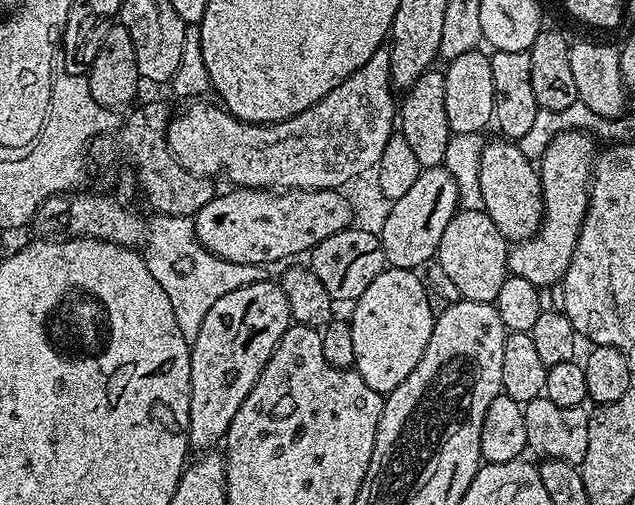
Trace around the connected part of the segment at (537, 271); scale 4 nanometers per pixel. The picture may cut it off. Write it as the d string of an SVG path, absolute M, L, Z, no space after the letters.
M562 131L549 141L549 149L538 160L539 180L543 182L543 225L531 239L514 244L507 253L510 274L525 277L534 287L556 286L573 261L573 249L577 249L577 237L591 200L591 177L597 159L591 139L585 131Z

